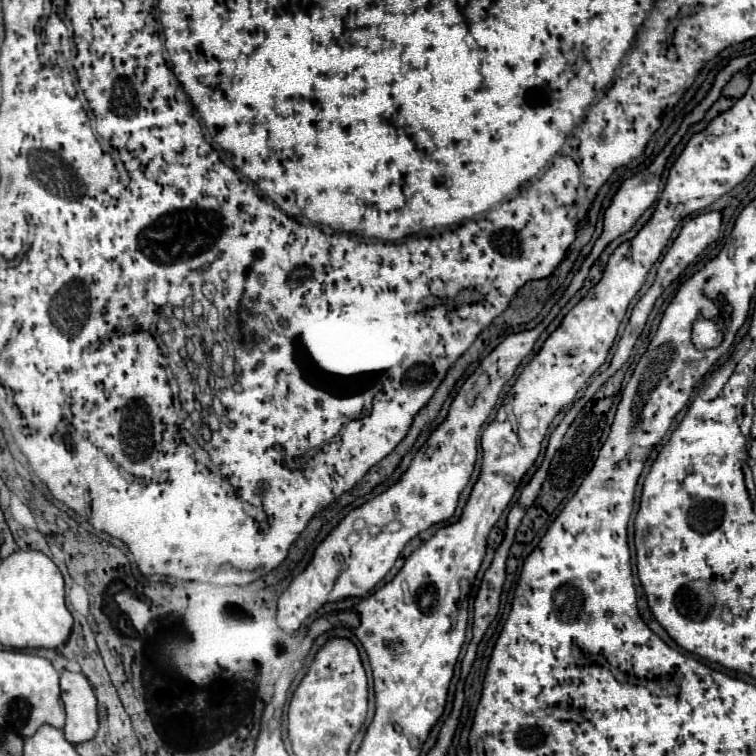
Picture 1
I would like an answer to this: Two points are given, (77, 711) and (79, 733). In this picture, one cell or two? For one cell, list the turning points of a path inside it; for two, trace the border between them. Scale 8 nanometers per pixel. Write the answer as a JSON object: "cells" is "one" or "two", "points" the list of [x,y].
{"cells":"one","points":[[82,722]]}

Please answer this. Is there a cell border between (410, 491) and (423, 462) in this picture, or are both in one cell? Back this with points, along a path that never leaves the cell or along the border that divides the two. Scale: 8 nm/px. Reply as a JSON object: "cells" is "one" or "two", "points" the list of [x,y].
{"cells":"one","points":[[414,476]]}

